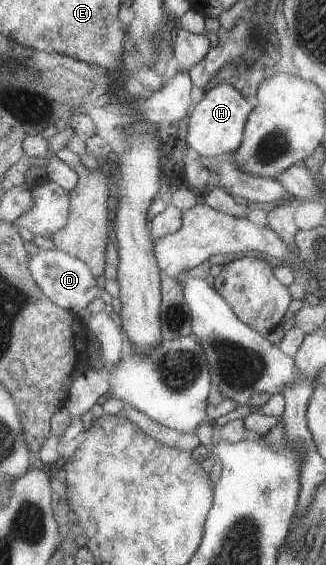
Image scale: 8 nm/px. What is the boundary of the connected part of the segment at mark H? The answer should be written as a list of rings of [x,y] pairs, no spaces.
[[[220,84],[210,89],[203,99],[195,104],[190,114],[185,138],[187,146],[195,149],[201,157],[213,157],[221,153],[233,154],[244,143],[244,131],[253,108],[233,84]]]

